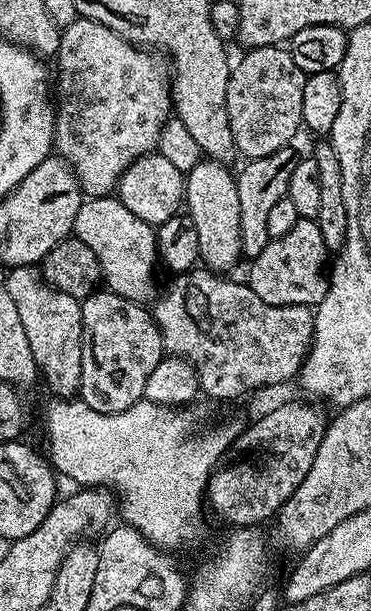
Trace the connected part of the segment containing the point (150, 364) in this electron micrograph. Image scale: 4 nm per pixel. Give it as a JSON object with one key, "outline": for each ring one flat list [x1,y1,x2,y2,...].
{"outline":[[96,290,81,300,81,317,83,318,81,339,83,374,79,398,87,406,91,406,91,410,99,410,99,414,115,414,119,410,127,410,127,406,136,404,144,397,147,378,151,378,151,370,159,366,165,352,161,331,153,321,153,313,145,304,136,304,133,300,108,290]]}

